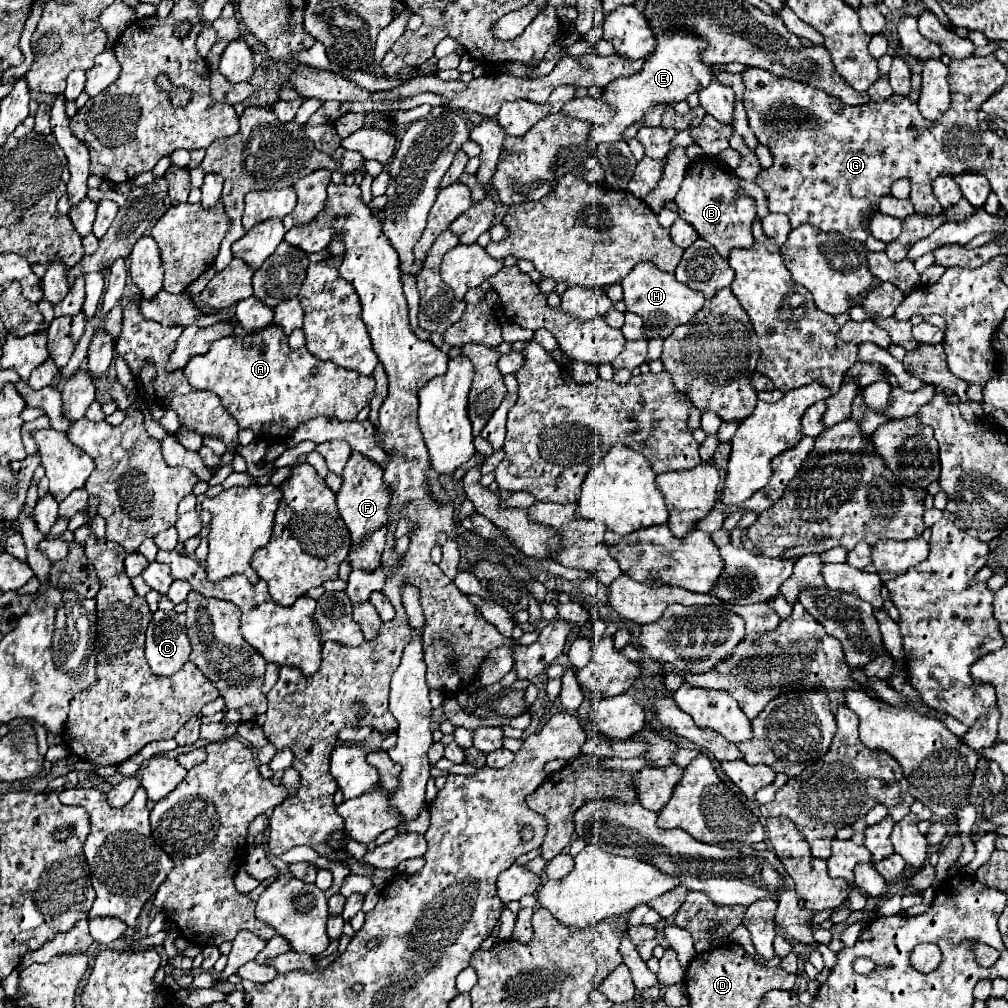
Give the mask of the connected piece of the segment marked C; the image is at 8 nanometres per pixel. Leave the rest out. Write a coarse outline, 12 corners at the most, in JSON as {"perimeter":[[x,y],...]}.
{"perimeter":[[158,610],[146,632],[154,674],[176,674],[192,652],[186,616]]}

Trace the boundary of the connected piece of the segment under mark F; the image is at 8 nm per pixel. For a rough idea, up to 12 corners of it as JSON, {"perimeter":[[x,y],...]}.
{"perimeter":[[352,452],[336,494],[352,544],[386,526],[382,466]]}

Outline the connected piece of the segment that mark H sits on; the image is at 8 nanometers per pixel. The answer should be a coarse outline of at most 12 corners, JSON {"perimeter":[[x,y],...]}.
{"perimeter":[[650,262],[620,284],[649,339],[668,338],[704,294]]}

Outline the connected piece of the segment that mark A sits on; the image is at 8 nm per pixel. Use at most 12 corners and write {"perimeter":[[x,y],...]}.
{"perimeter":[[270,326],[222,338],[184,376],[240,428],[280,442],[314,416],[354,420],[360,376]]}

